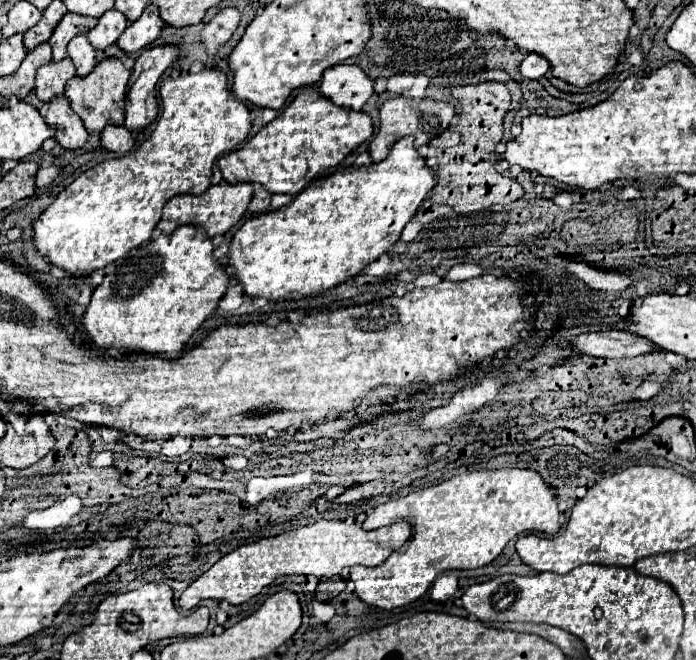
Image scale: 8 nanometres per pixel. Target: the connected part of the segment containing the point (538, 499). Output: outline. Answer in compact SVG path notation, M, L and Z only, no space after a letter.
M521 468L457 474L441 484L377 506L365 518L363 528L381 528L399 520L407 520L413 526L413 536L405 544L405 550L395 550L375 568L351 568L355 594L363 602L383 610L393 610L421 598L437 574L487 566L511 538L523 532L557 534L561 528L553 490L537 472Z

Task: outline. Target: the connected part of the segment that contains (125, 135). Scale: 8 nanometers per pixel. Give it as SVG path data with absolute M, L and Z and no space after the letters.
M107 126L101 132L101 146L109 152L127 154L135 146L135 140L125 126Z

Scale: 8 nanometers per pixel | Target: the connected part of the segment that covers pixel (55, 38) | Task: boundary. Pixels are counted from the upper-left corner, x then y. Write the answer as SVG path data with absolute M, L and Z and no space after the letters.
M65 14L59 26L55 28L53 36L49 38L49 44L53 48L53 62L59 62L67 56L67 44L77 34L87 34L97 24L95 18L89 16L77 16L77 14Z

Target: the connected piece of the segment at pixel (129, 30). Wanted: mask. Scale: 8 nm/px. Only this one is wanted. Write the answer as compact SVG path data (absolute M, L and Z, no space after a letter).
M149 4L141 14L141 18L125 28L125 32L117 40L117 46L127 54L139 52L141 48L157 40L161 30L163 30L163 20L159 18L159 8L155 8L155 4Z

